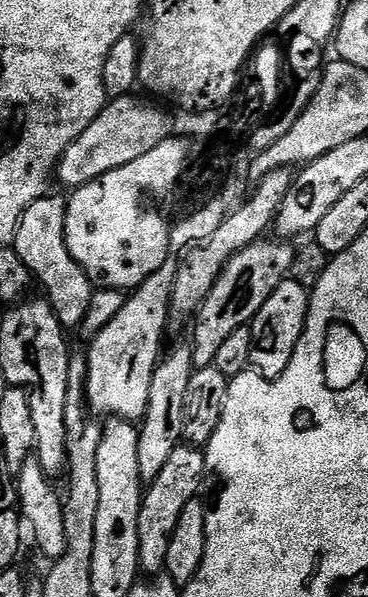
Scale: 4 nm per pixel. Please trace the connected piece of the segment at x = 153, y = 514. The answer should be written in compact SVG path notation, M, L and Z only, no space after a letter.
M181 444L170 452L169 462L162 467L162 472L144 491L144 503L138 516L138 544L140 545L140 569L145 575L156 576L163 571L166 551L170 549L170 536L178 528L178 519L182 508L190 504L201 493L200 485L206 482L204 468L204 450Z

